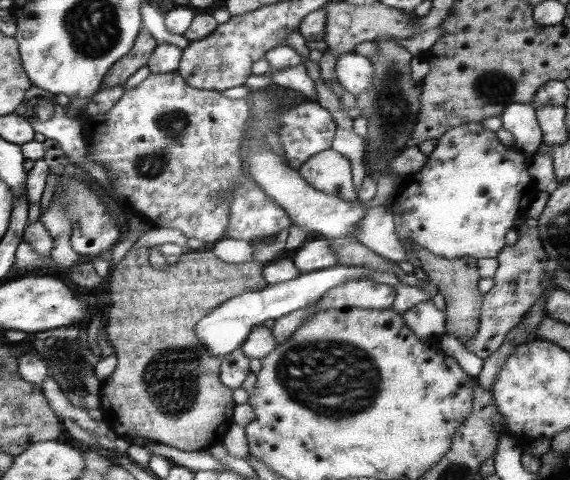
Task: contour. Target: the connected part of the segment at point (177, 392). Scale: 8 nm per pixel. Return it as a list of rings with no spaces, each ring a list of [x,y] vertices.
[[[147,247],[128,251],[117,264],[112,265],[109,273],[111,307],[104,321],[106,322],[107,339],[113,347],[117,365],[115,365],[115,370],[111,373],[111,376],[101,381],[102,386],[99,393],[97,393],[99,409],[102,413],[101,421],[107,424],[111,437],[122,438],[130,443],[133,440],[142,439],[154,444],[173,447],[173,449],[179,449],[179,451],[203,451],[223,439],[231,423],[231,415],[233,415],[233,407],[235,407],[236,402],[232,397],[232,389],[229,389],[220,381],[220,359],[215,357],[215,355],[211,355],[212,353],[197,341],[195,327],[197,327],[197,322],[201,321],[201,317],[207,316],[207,314],[215,310],[220,304],[228,301],[228,299],[239,296],[244,292],[263,289],[266,283],[264,278],[261,277],[260,271],[264,267],[264,263],[249,260],[243,263],[229,264],[228,262],[222,262],[211,250],[189,250],[186,253],[183,252],[175,264],[169,264],[163,269],[153,269],[148,262],[148,253]]]

